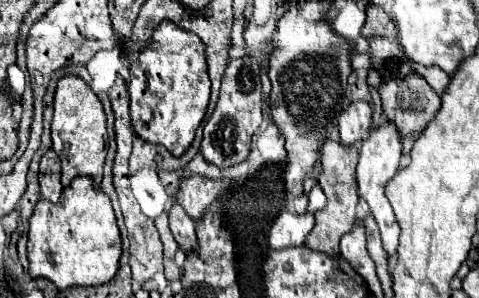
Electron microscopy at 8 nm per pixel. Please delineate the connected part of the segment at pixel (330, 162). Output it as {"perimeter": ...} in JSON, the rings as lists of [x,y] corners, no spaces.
{"perimeter":[[[326,141],[322,147],[322,157],[320,157],[322,167],[328,167],[320,173],[318,185],[324,189],[328,197],[328,205],[316,213],[316,233],[308,233],[304,245],[312,251],[322,251],[330,257],[336,257],[340,253],[340,237],[352,229],[356,221],[356,203],[358,203],[358,185],[356,185],[356,163],[358,163],[358,149],[356,147],[346,147],[336,141]]]}

